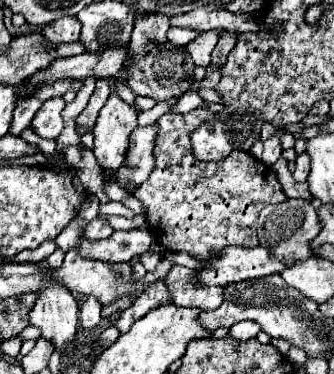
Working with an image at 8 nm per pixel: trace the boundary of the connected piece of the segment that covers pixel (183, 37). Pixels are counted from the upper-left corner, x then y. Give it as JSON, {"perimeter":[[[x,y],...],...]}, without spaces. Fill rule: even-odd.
{"perimeter":[[[171,27],[171,29],[167,31],[167,39],[169,39],[171,43],[175,43],[175,45],[187,45],[187,43],[191,43],[199,33],[201,33],[201,31],[189,29],[189,27]]]}

